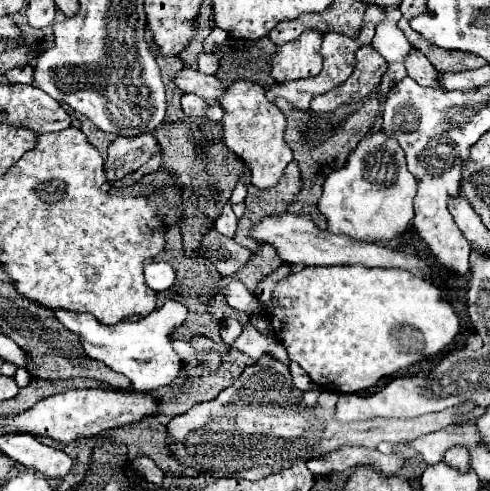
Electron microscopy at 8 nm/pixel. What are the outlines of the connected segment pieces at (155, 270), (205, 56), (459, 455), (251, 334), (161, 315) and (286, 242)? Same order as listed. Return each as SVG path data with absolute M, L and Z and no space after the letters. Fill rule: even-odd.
M166 262L146 264L144 266L144 278L146 278L146 284L156 292L168 290L176 282L176 274L174 274L172 266L166 264Z
M200 52L198 54L198 70L204 72L204 74L214 74L218 70L218 58L214 54L208 54L208 52Z
M450 448L450 450L444 454L444 462L450 464L450 466L454 466L454 468L458 468L458 470L462 470L462 472L466 472L466 470L470 468L466 448Z
M250 322L242 326L242 334L230 344L230 348L248 354L254 360L260 360L264 354L270 354L276 360L280 360L282 364L285 364L287 367L290 366L288 354L284 350L284 346L280 344L280 340L276 340L272 334L268 334L268 336L260 334L258 328L252 326Z
M168 300L162 308L154 310L142 320L120 322L116 326L104 326L90 314L76 314L66 310L58 310L54 314L70 332L80 338L80 346L88 358L106 364L118 374L124 374L132 382L132 388L138 392L148 392L172 384L182 368L182 362L170 344L170 332L178 328L186 318L186 308L176 300Z
M280 214L280 216L266 216L262 218L252 230L250 238L262 244L272 244L278 256L284 262L298 264L304 262L306 266L334 266L334 264L364 264L364 266L384 266L384 268L402 268L416 276L428 276L428 264L418 256L408 256L400 250L390 250L384 246L376 246L370 242L360 242L344 234L332 234L326 230L316 228L308 214Z

